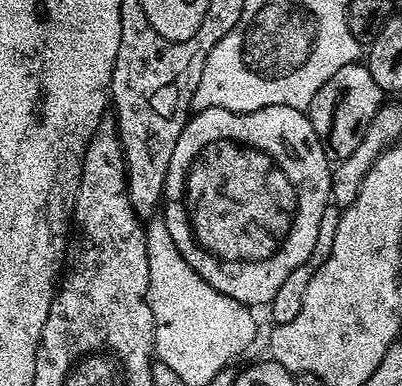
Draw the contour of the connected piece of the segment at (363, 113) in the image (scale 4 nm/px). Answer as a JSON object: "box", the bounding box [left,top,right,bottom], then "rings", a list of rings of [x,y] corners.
{"box":[306,61,386,161],"rings":[[[357,61],[350,65],[342,65],[318,93],[314,93],[314,101],[310,101],[306,112],[310,125],[314,125],[314,133],[324,143],[328,158],[339,161],[349,157],[358,145],[362,144],[366,131],[370,129],[371,121],[386,102],[386,93],[370,77],[370,69],[363,62]]]}

